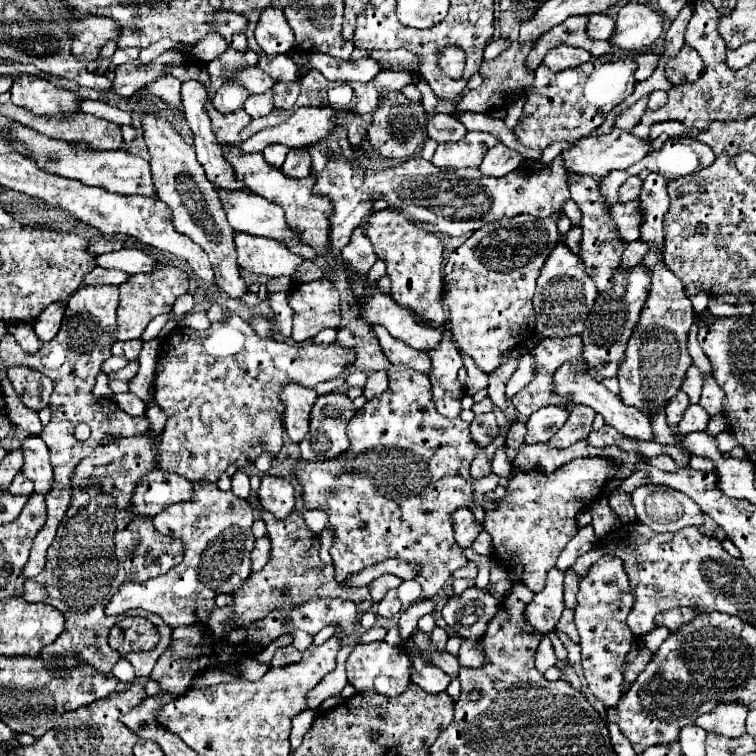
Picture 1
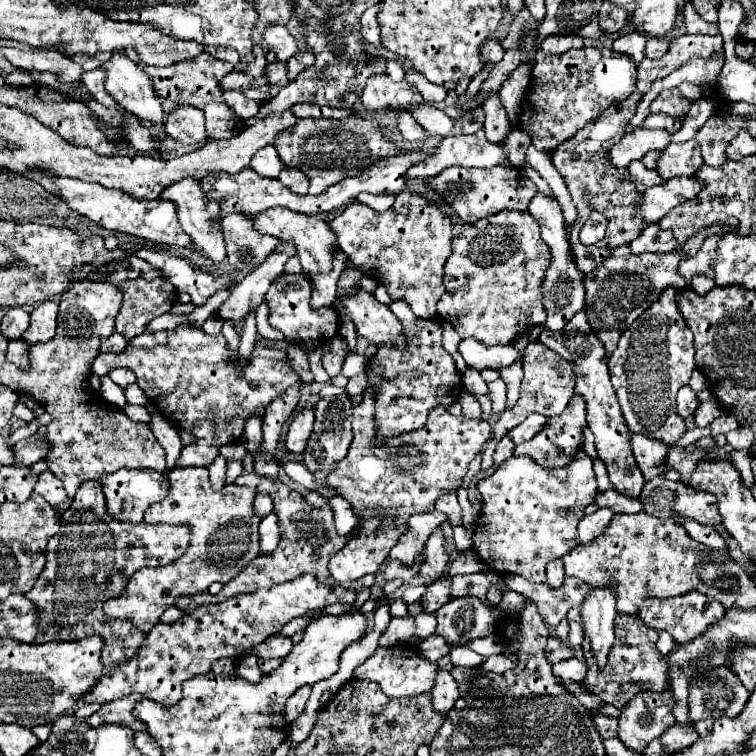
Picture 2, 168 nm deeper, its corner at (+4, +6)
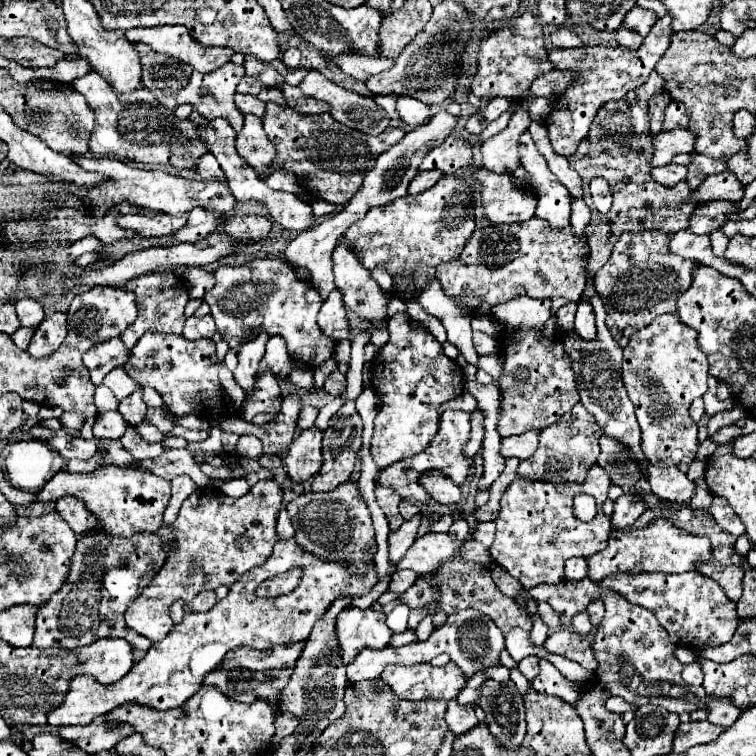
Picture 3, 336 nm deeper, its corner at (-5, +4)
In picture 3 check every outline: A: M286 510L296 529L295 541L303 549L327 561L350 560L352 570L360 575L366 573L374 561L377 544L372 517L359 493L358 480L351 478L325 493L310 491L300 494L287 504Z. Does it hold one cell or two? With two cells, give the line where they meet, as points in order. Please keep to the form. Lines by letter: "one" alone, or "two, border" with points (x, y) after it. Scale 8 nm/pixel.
A: one

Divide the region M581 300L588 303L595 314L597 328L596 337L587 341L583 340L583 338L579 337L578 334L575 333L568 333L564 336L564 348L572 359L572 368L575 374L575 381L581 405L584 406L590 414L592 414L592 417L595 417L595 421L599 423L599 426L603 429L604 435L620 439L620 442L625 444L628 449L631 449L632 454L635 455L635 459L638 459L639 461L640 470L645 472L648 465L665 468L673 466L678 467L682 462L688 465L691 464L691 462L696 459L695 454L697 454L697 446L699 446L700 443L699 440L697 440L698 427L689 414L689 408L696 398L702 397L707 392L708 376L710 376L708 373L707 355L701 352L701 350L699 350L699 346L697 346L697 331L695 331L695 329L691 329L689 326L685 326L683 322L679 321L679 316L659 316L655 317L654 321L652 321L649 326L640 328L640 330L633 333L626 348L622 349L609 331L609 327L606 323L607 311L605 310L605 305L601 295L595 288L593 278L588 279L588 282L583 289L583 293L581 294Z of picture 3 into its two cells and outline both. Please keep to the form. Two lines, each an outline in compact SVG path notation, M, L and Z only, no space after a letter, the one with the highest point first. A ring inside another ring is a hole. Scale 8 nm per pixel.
M588 279L581 300L588 303L596 317L597 334L594 339L587 341L578 334L568 333L564 336L564 348L572 359L572 368L575 374L577 390L580 403L587 409L599 426L603 429L604 435L620 439L628 449L631 449L635 459L638 459L640 470L646 471L648 460L644 458L641 448L642 430L637 422L634 405L629 400L625 385L622 380L622 357L623 349L611 332L606 323L607 311L601 295L594 285L594 279Z
M659 316L655 317L654 321L652 321L649 326L640 328L640 330L633 333L631 339L629 339L628 345L623 349L622 380L625 385L625 391L627 392L628 398L634 405L637 422L642 430L641 448L643 450L644 458L648 460L648 465L662 468L673 466L678 467L682 462L689 465L696 459L695 454L697 454L697 446L700 444L699 440L697 440L698 427L689 414L689 408L696 398L702 397L707 392L708 376L710 376L708 373L707 355L699 350L699 346L697 346L697 335L698 334L695 329L691 329L689 326L685 326L683 322L679 321L679 316Z

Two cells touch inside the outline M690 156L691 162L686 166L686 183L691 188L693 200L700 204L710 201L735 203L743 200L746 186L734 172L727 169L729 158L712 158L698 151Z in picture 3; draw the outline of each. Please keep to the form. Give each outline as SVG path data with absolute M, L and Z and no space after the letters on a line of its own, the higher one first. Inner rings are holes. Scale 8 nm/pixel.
M698 151L693 152L690 156L691 162L686 166L688 168L686 183L691 191L697 190L697 187L705 181L707 176L727 171L729 158L712 158L712 156L699 154Z
M727 169L725 172L707 176L705 181L697 187L697 190L692 191L692 199L700 204L710 201L735 203L743 200L745 187L735 176L735 173Z

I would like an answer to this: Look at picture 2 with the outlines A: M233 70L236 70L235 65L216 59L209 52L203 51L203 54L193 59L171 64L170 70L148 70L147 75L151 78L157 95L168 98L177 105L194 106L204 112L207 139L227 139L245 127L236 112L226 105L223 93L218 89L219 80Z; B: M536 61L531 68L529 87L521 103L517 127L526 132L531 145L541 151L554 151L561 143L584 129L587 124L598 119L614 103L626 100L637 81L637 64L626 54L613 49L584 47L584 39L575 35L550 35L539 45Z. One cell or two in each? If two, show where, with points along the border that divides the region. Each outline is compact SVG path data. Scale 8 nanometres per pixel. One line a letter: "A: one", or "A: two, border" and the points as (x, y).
A: one
B: two, border (585, 47), (573, 48), (556, 54), (546, 53), (541, 48), (539, 49)

